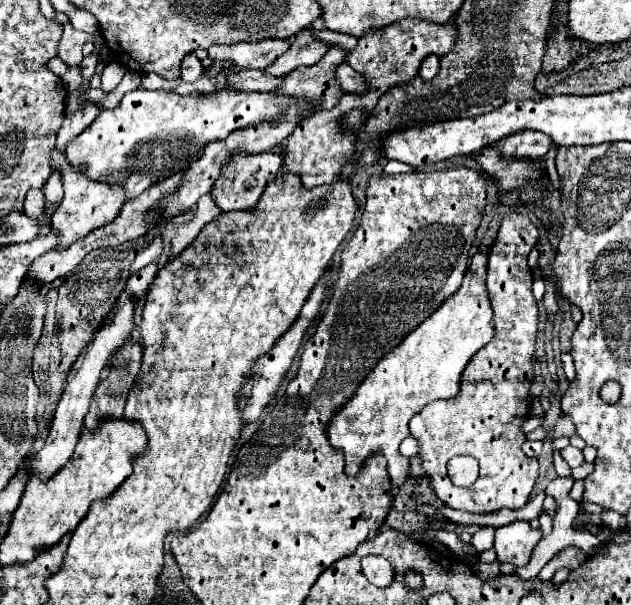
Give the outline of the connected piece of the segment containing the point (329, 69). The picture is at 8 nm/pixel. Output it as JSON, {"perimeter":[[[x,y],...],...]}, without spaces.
{"perimeter":[[[331,47],[325,57],[313,67],[297,67],[285,75],[281,87],[277,87],[275,95],[293,95],[295,99],[317,99],[321,109],[331,109],[341,99],[341,87],[335,79],[335,69],[345,61],[345,51],[339,47]]]}

